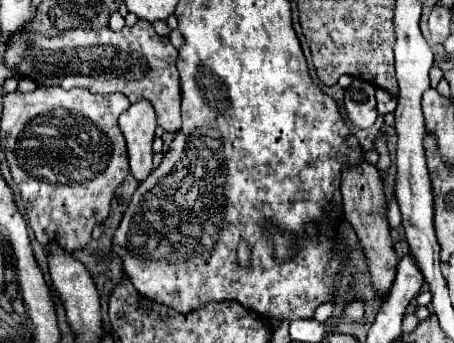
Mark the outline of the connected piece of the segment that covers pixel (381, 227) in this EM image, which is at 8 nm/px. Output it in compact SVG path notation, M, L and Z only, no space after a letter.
M363 161L359 167L347 167L343 171L341 193L343 193L345 219L357 231L359 243L361 243L365 259L367 259L371 285L381 297L385 297L389 293L393 281L395 281L395 269L397 269L399 259L397 259L395 249L393 249L389 225L387 225L387 221L383 221L383 217L379 217L379 213L383 213L383 205L387 203L387 199L385 199L385 193L383 193L383 183L379 179L377 167L373 163L369 163L369 161Z

